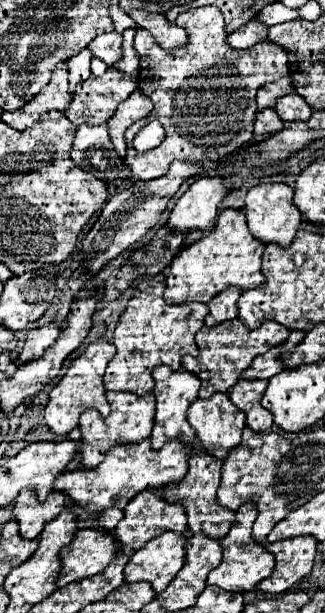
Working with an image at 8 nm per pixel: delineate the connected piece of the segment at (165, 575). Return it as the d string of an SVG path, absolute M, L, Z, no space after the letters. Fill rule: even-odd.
M174 531L162 533L150 539L146 547L138 549L130 557L124 569L124 577L128 583L148 581L156 593L162 593L184 567L184 553L186 553L184 535L178 535Z

